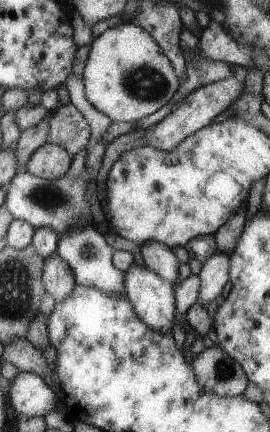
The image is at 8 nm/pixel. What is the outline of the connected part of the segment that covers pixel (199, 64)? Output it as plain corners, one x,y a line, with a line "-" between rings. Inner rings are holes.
183,25
180,46
183,48
183,54
186,56
187,72
181,78
177,92
157,112
134,123
133,131
140,129
146,130
163,120
181,100
185,99
187,95
197,88
218,80
223,80
223,78
229,78
229,76
234,76
233,66
231,64
221,61
209,61
201,56
199,52
199,39
185,25

